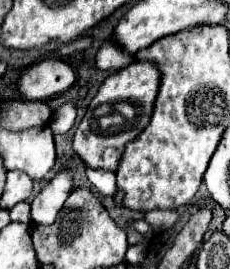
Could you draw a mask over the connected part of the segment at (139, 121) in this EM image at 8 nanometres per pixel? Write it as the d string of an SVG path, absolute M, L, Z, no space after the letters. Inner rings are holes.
M140 60L114 72L104 80L74 134L74 150L86 166L116 172L122 158L122 148L126 148L126 144L132 142L150 122L154 98L158 96L158 78L160 70L150 60Z

